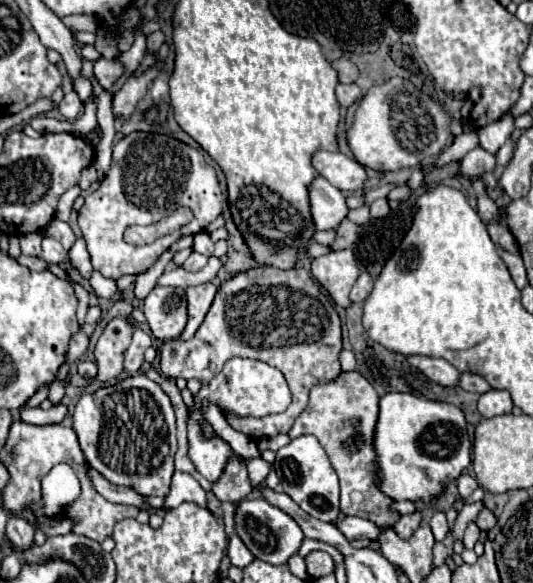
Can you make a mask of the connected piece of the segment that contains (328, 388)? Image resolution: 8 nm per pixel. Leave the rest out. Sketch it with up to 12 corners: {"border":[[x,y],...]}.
{"border":[[354,372],[310,392],[290,438],[312,434],[340,478],[340,510],[398,514],[374,482],[378,394]]}

